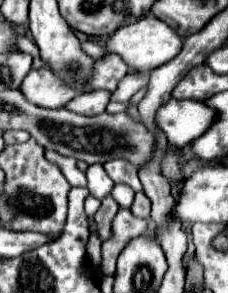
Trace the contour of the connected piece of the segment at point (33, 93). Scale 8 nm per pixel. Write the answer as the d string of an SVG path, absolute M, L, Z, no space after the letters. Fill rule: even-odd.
M46 68L32 70L18 90L26 96L26 100L42 108L62 108L68 100L72 100L78 94L70 90L66 84L62 84L62 80Z

